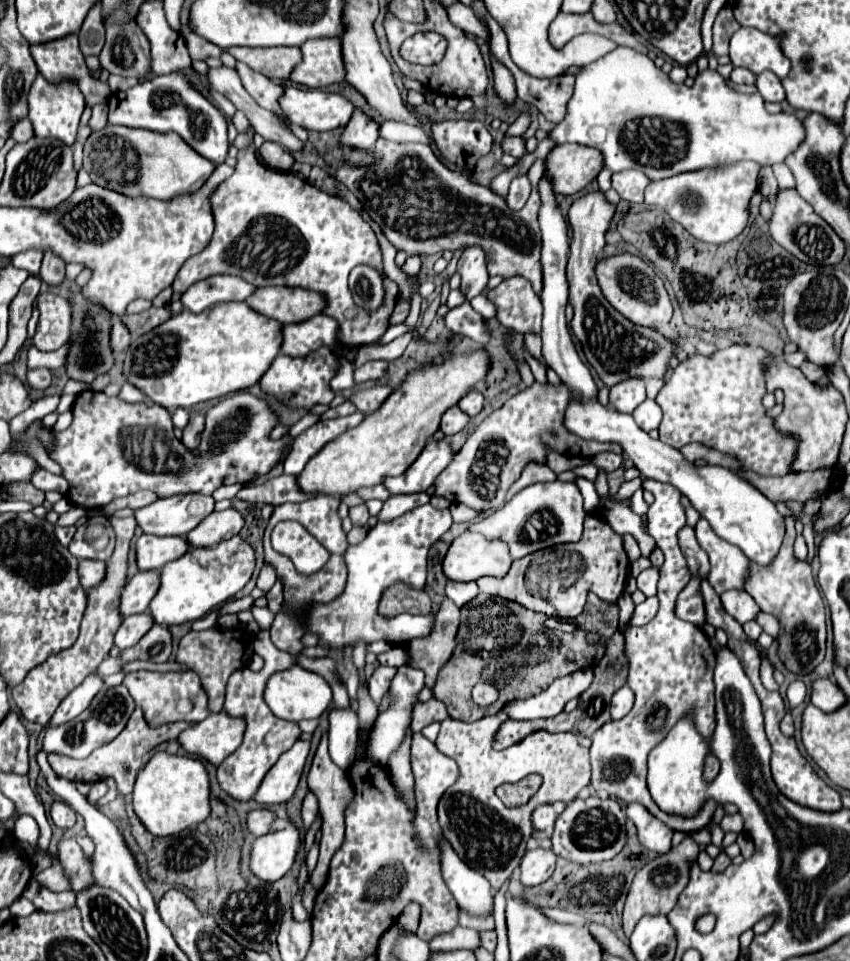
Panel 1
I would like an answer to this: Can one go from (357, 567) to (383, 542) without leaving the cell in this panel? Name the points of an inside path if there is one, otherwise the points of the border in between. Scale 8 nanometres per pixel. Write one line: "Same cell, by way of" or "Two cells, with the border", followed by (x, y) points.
Same cell, by way of (373, 558)

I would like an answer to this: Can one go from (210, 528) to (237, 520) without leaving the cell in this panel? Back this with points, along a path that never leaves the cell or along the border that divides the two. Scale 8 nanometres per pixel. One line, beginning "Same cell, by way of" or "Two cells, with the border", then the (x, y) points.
Same cell, by way of (223, 525)

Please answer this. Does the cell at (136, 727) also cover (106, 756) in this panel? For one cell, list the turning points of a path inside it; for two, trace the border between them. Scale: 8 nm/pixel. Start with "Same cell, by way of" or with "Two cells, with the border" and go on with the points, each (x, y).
Same cell, by way of (125, 747)

